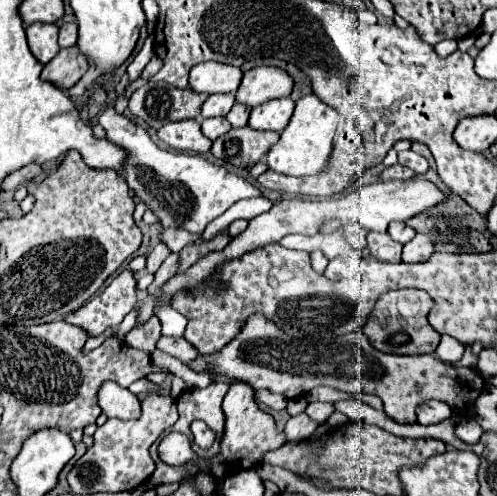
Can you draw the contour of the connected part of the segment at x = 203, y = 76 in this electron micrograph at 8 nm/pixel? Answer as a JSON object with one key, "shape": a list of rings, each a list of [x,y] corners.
{"shape":[[[202,62],[190,70],[190,88],[204,94],[236,92],[242,82],[242,70],[220,62]]]}

